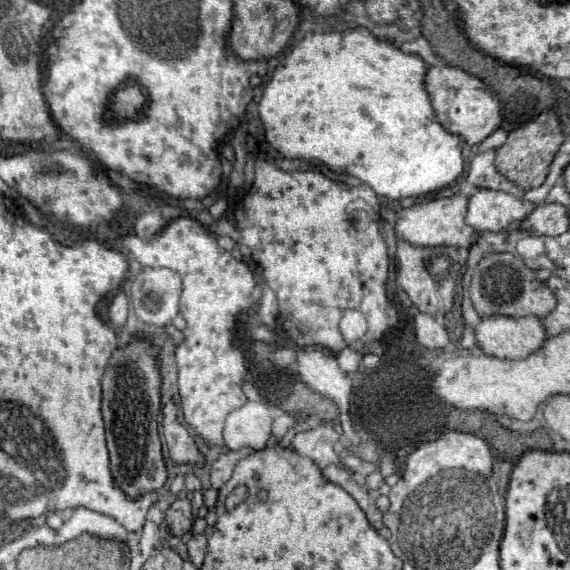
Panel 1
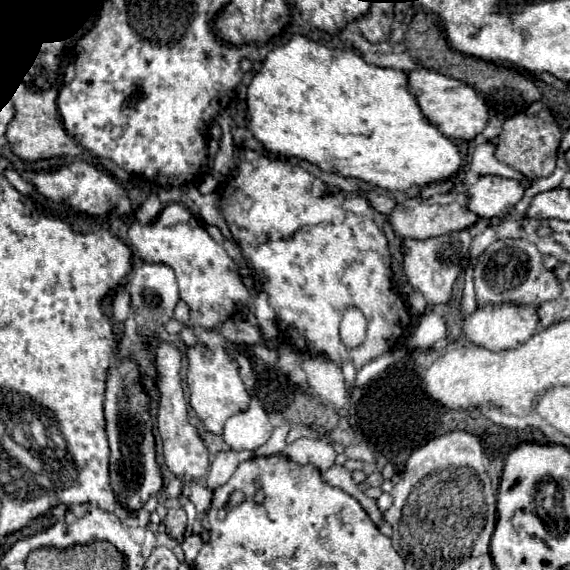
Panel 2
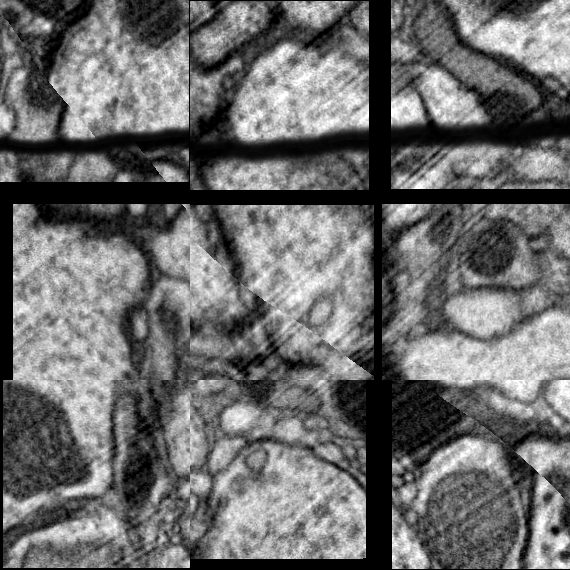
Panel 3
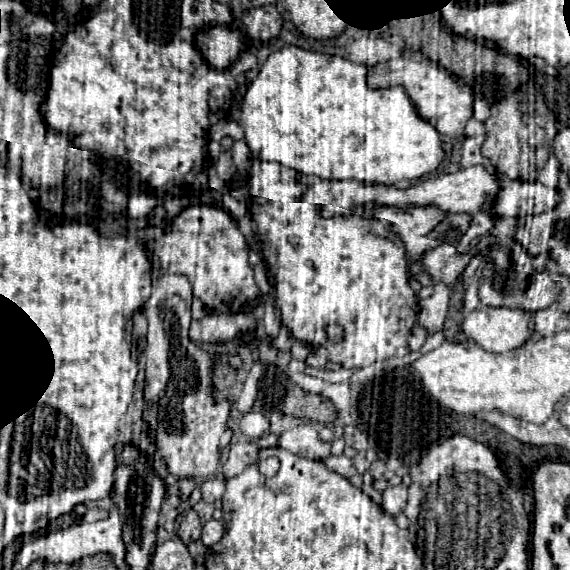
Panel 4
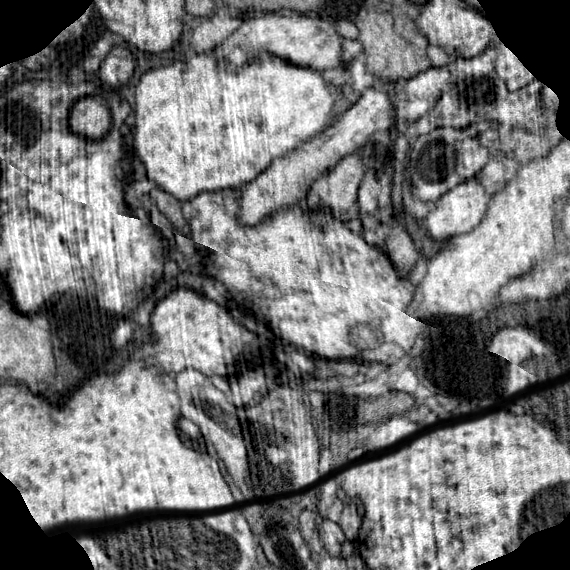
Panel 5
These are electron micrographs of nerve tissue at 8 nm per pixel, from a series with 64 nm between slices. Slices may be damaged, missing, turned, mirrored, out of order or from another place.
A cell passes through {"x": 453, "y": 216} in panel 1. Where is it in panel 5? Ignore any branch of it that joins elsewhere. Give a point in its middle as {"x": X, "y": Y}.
{"x": 338, "y": 191}

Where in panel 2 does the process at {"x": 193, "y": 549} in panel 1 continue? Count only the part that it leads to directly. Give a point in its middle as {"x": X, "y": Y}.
{"x": 191, "y": 546}

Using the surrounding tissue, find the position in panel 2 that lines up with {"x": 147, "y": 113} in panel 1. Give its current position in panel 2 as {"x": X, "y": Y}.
{"x": 149, "y": 107}

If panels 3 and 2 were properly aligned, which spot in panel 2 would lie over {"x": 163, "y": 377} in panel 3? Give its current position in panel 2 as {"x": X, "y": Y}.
{"x": 142, "y": 354}

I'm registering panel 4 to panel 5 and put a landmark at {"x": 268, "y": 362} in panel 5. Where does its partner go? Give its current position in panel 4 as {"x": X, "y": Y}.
{"x": 246, "y": 312}

